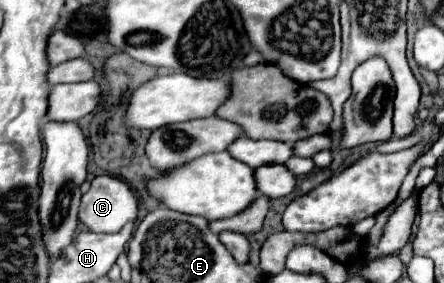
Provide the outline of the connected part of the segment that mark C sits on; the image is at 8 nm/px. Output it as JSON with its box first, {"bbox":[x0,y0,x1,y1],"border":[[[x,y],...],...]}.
{"bbox":[80,174,138,232],"border":[[[100,174],[82,196],[80,222],[92,232],[118,232],[138,216],[138,200],[132,188],[114,176]]]}

